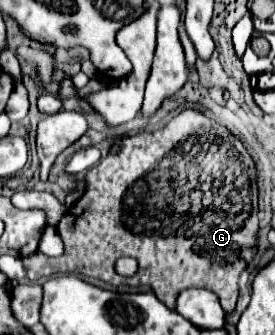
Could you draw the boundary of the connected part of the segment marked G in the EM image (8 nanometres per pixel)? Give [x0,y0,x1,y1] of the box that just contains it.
[23,108,259,318]

